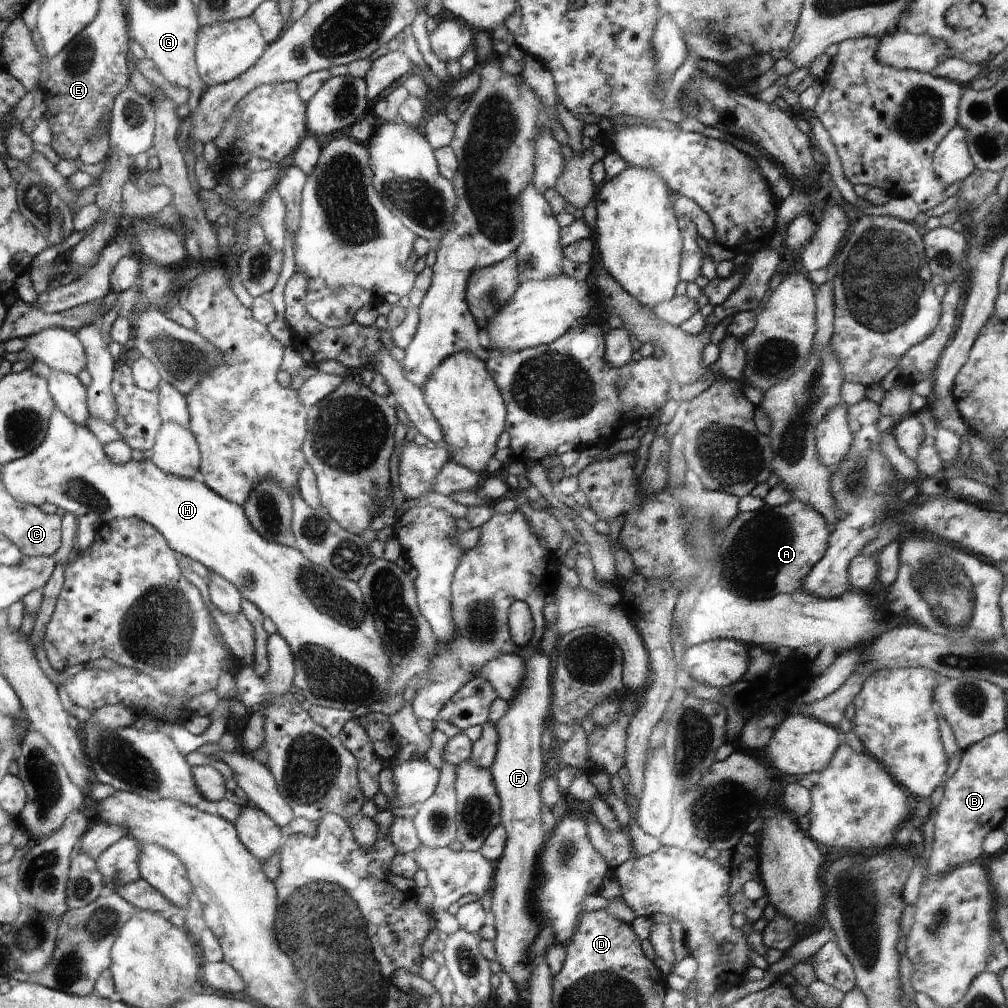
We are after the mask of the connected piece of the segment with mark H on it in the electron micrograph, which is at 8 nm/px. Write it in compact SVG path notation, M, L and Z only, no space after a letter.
M57 409L56 414L52 416L52 422L49 424L48 437L40 447L36 447L30 454L21 459L16 459L12 463L6 463L2 469L2 480L5 482L9 493L18 497L21 501L36 505L37 507L48 502L48 504L54 504L57 508L64 508L64 512L75 514L78 523L76 547L80 551L88 548L94 541L98 527L102 523L111 521L112 519L140 519L154 525L158 529L158 532L161 532L165 536L165 539L169 543L169 548L173 548L174 551L179 552L180 556L189 556L192 560L199 560L209 571L212 570L221 574L241 592L246 600L257 606L265 618L272 620L274 626L276 626L277 633L286 640L290 650L293 652L293 661L295 664L293 684L302 692L302 696L310 704L352 712L358 706L370 706L374 702L383 700L387 692L387 685L391 679L391 660L387 657L385 651L384 638L380 636L380 633L374 628L374 624L372 624L372 614L370 612L358 612L358 610L354 610L354 608L360 608L363 600L362 591L360 591L358 583L349 581L348 579L334 579L321 566L311 563L298 549L262 538L258 534L257 529L253 528L252 522L249 520L244 508L227 501L224 497L215 493L213 489L203 483L200 477L182 478L168 474L159 469L151 460L149 461L145 458L141 461L130 459L126 464L115 463L109 456L106 456L105 448L102 448L102 443L86 425L78 424L70 415Z

